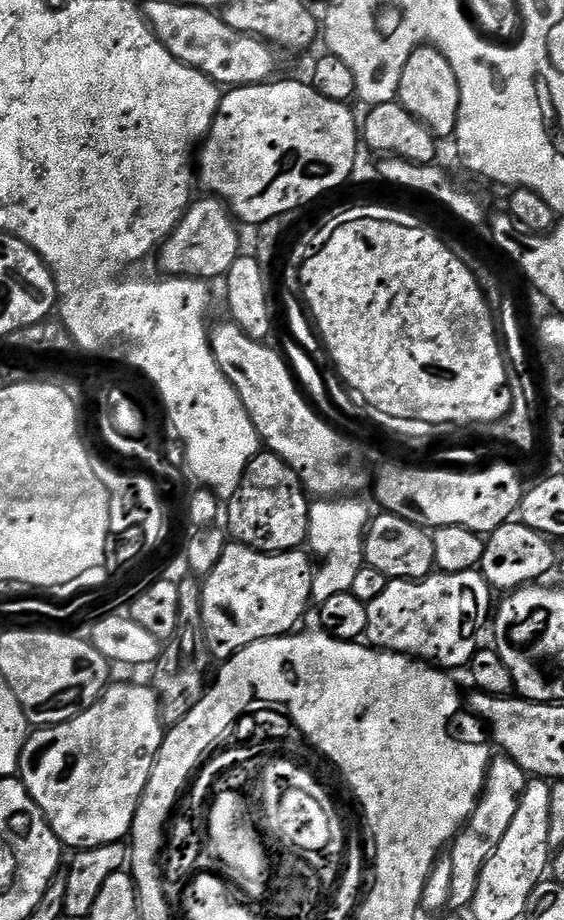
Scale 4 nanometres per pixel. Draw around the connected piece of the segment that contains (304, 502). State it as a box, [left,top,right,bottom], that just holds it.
[227,450,310,552]

